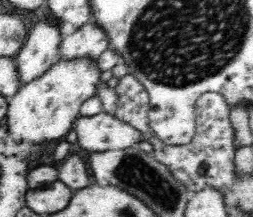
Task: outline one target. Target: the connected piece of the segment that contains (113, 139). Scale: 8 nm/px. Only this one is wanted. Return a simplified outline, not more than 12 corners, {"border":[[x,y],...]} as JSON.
{"border":[[106,111],[78,117],[79,145],[122,150],[145,140]]}

